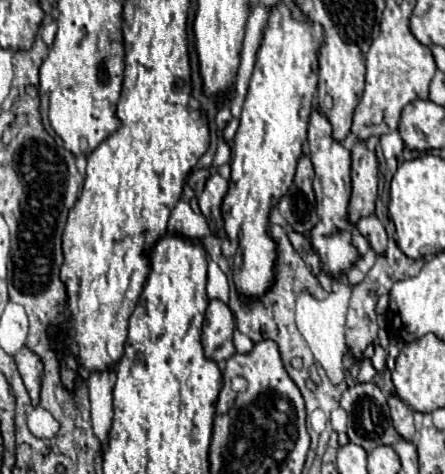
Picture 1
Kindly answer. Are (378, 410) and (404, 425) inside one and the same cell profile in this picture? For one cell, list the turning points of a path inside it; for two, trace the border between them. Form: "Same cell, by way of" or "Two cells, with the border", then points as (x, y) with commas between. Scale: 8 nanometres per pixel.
Two cells, with the border (387, 394), (387, 402), (389, 405), (393, 426), (395, 427), (395, 430), (397, 430), (397, 432), (402, 436), (402, 438)

